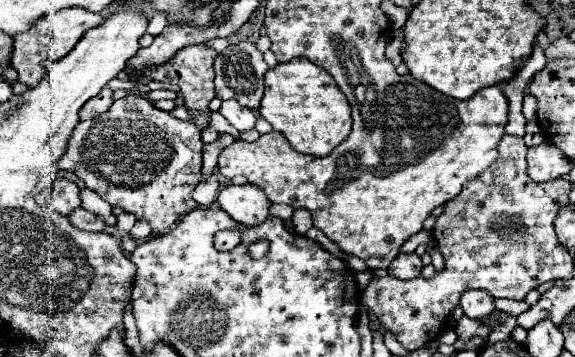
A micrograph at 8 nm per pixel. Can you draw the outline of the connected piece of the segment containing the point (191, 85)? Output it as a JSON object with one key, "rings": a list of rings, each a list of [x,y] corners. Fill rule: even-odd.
{"rings":[[[205,43],[201,45],[189,45],[185,49],[179,49],[167,63],[163,65],[151,65],[147,67],[145,75],[153,81],[161,81],[161,83],[175,83],[185,99],[185,107],[189,109],[189,113],[193,115],[193,123],[199,129],[205,129],[211,121],[211,111],[209,111],[209,103],[215,97],[215,87],[213,87],[213,61],[217,57],[217,51],[207,47]]]}

